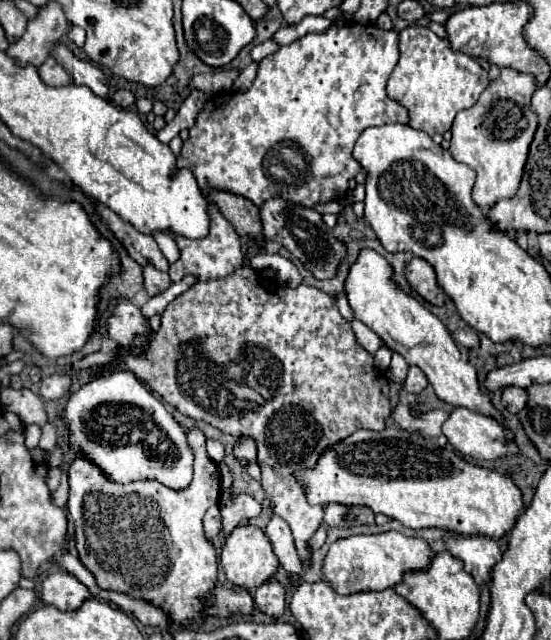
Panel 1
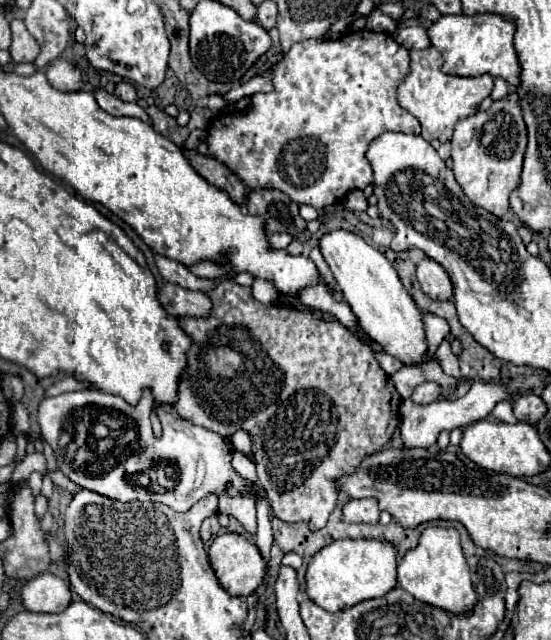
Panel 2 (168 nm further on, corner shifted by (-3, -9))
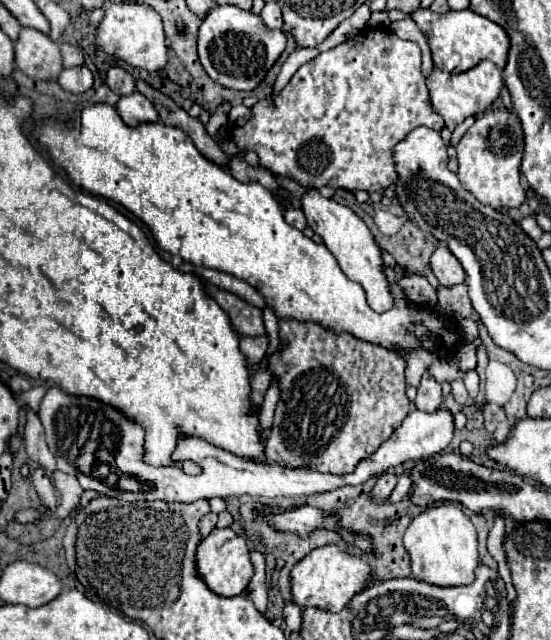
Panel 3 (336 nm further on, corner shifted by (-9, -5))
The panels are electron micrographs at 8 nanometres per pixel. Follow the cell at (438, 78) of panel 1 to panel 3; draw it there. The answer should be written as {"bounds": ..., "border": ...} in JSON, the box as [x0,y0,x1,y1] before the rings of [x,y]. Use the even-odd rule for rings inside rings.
{"bounds":[426,60,504,132],"border":[[[484,60],[478,66],[470,68],[468,72],[462,72],[462,74],[448,74],[448,72],[434,66],[430,76],[426,78],[426,86],[428,86],[428,92],[430,92],[428,102],[430,102],[432,110],[438,112],[444,118],[446,128],[452,132],[468,116],[482,114],[498,98],[504,82],[502,82],[502,72],[496,68],[496,64]]]}

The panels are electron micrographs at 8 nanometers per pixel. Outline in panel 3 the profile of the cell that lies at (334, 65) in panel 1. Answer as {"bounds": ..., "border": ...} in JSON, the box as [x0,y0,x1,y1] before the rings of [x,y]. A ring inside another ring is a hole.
{"bounds":[230,28,444,192],"border":[[[364,28],[358,36],[300,66],[284,90],[260,100],[252,108],[248,122],[244,126],[234,126],[230,136],[238,148],[254,150],[262,168],[276,176],[292,178],[308,190],[330,186],[348,192],[382,192],[396,182],[396,168],[392,162],[394,144],[418,126],[438,132],[444,128],[444,120],[428,104],[428,88],[420,66],[422,52],[416,42],[402,40],[392,30]]]}

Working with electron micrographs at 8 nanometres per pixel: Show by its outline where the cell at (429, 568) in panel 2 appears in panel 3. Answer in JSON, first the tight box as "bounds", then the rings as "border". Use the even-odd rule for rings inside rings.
{"bounds":[404,504,480,586],"border":[[[458,504],[432,506],[416,516],[404,534],[404,546],[410,554],[414,580],[434,586],[466,586],[474,582],[474,570],[480,564],[476,528]]]}

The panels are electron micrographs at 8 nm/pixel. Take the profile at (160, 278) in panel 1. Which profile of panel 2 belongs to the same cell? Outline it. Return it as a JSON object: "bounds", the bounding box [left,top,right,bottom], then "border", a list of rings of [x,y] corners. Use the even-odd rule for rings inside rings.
{"bounds":[160,284,212,318],"border":[[[166,284],[160,290],[160,302],[172,316],[194,316],[208,318],[212,310],[212,300],[204,292],[192,292],[176,284]]]}

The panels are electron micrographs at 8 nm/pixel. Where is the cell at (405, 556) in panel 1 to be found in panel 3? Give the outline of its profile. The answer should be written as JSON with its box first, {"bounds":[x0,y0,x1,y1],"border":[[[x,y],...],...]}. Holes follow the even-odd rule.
{"bounds":[292,544,374,612],"border":[[[334,544],[322,546],[318,550],[312,550],[302,562],[294,566],[292,570],[294,602],[302,608],[316,606],[322,610],[340,612],[358,592],[362,592],[368,586],[372,572],[374,570],[370,570],[370,564],[364,558],[352,556]]]}

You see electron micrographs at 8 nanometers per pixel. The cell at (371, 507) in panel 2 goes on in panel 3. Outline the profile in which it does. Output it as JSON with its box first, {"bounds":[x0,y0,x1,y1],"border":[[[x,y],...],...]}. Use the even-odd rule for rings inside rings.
{"bounds":[372,474,398,502],"border":[[[384,474],[384,476],[380,476],[378,482],[376,482],[374,488],[372,488],[372,498],[374,498],[374,502],[386,502],[386,500],[390,498],[394,486],[396,486],[396,480],[398,480],[396,474]]]}

